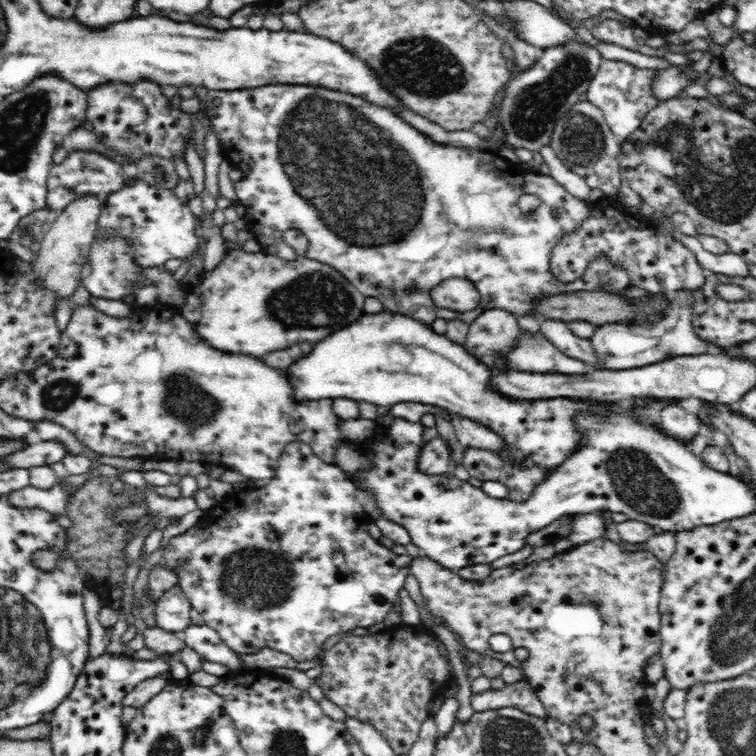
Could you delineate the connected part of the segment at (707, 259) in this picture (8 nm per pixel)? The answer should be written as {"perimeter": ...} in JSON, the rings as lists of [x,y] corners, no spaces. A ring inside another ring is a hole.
{"perimeter":[[[687,236],[684,240],[684,243],[688,244],[688,248],[691,248],[691,251],[696,255],[702,269],[726,276],[740,276],[742,278],[751,276],[749,266],[743,256],[731,251],[726,254],[712,254],[711,252],[702,254],[698,242],[699,240],[693,236]]]}

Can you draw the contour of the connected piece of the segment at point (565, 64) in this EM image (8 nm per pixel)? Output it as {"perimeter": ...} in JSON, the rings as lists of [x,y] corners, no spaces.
{"perimeter":[[[578,40],[543,49],[540,58],[528,70],[514,71],[514,77],[506,84],[500,108],[507,144],[514,149],[531,151],[539,151],[550,145],[557,119],[580,102],[578,96],[587,92],[591,78],[598,72],[602,62],[598,48]]]}

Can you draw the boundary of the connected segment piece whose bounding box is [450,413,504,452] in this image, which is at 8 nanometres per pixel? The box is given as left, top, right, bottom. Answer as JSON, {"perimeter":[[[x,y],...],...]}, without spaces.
{"perimeter":[[[451,415],[451,423],[454,427],[455,435],[459,442],[466,448],[483,448],[492,452],[500,452],[504,448],[504,440],[493,430],[482,426],[479,422],[474,422],[463,416]]]}

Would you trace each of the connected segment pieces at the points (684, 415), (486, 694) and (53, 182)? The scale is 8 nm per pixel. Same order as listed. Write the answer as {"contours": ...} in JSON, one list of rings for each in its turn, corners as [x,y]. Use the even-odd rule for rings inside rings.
{"contours":[[[[676,401],[662,408],[660,415],[663,431],[681,442],[690,442],[698,434],[702,423],[701,415],[684,410]]],[[[527,681],[506,685],[500,690],[490,689],[470,697],[471,706],[475,712],[498,710],[498,708],[517,708],[526,714],[546,718],[547,712]]],[[[92,151],[72,152],[61,164],[55,164],[51,169],[48,176],[47,207],[62,212],[69,203],[78,198],[89,195],[104,198],[106,195],[115,194],[125,188],[124,182],[128,180],[130,176],[124,172],[124,168],[110,158]]]]}

